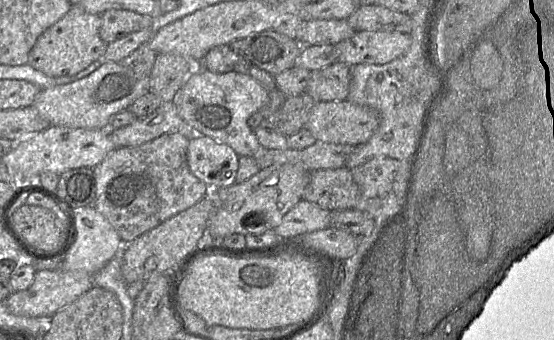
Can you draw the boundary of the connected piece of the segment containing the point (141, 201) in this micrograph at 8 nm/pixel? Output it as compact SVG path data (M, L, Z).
M184 126L181 132L163 134L141 145L116 147L94 167L94 207L118 232L123 244L131 243L209 194L211 189L188 166L190 134L198 135Z

